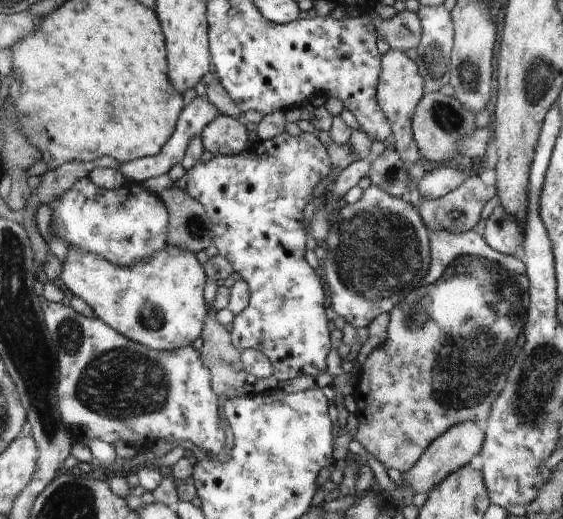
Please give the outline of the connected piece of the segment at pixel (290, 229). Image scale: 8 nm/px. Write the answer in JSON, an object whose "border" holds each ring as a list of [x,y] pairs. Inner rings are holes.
{"border":[[[287,132],[269,140],[253,142],[252,147],[234,155],[214,155],[205,163],[198,162],[186,170],[186,192],[199,201],[211,219],[214,245],[219,254],[232,264],[242,281],[249,287],[249,302],[246,309],[233,317],[231,342],[242,351],[254,348],[266,354],[278,381],[290,381],[294,377],[312,375],[318,377],[326,371],[326,355],[330,351],[330,327],[324,311],[322,279],[314,273],[304,259],[306,231],[302,225],[302,209],[312,199],[314,187],[330,173],[330,159],[318,135],[303,132],[292,136]]]}

